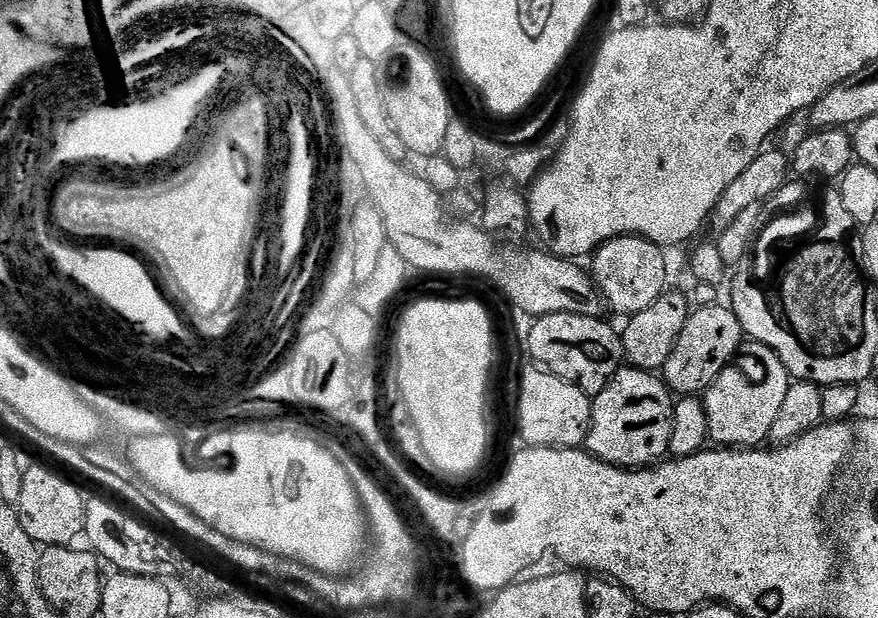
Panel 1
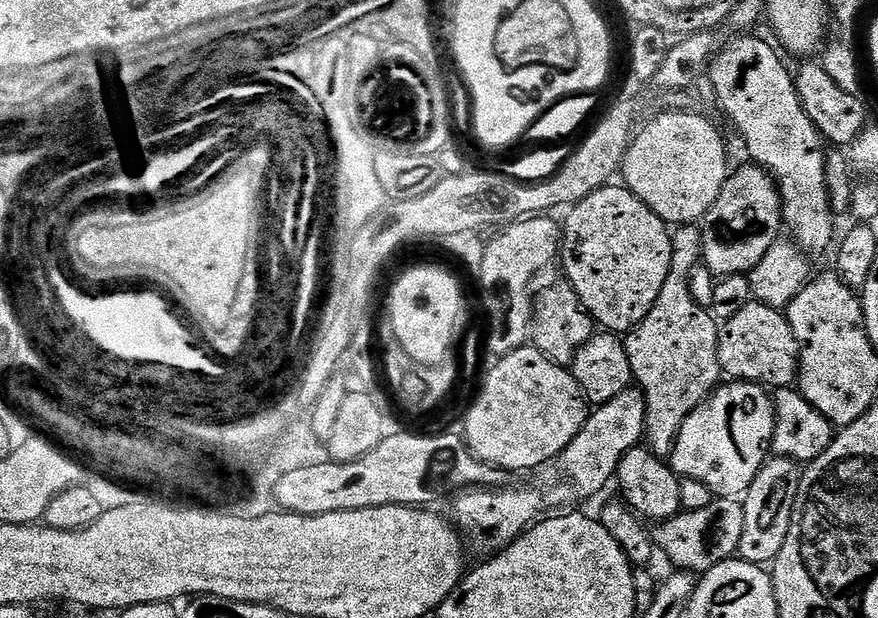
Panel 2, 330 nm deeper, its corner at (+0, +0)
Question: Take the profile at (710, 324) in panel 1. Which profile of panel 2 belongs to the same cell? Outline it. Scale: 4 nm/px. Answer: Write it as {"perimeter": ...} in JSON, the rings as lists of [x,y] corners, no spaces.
{"perimeter":[[[753,302],[742,306],[734,318],[723,321],[718,362],[721,373],[732,380],[750,380],[772,390],[789,387],[800,370],[800,347],[787,315],[765,304]]]}

